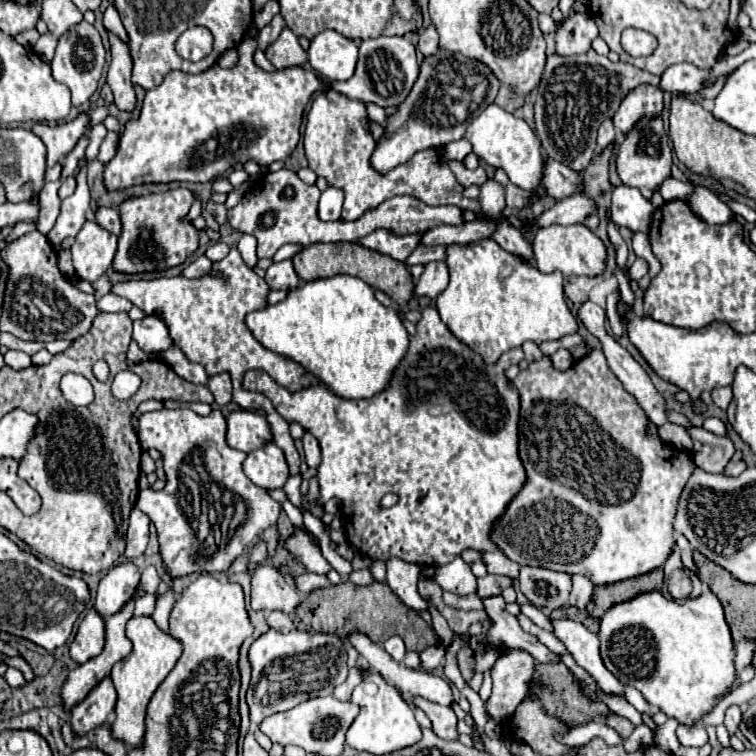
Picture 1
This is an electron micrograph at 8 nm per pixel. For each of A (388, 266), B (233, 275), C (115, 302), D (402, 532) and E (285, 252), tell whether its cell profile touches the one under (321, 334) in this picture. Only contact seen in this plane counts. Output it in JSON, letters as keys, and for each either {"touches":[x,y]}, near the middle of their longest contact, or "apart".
{"A":{"touches":[342,273]},"B":{"touches":[274,351]},"C":"apart","D":{"touches":[378,391]},"E":"apart"}

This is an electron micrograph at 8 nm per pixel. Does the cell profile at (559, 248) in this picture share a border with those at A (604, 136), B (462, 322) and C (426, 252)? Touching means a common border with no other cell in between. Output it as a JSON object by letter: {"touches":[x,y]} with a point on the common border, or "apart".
{"A":"apart","B":{"touches":[548,272]},"C":"apart"}

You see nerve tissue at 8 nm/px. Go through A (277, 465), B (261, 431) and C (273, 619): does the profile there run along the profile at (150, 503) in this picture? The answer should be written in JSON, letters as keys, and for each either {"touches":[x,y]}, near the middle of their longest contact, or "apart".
{"A":{"touches":[249,477]},"B":{"touches":[227,442]},"C":"apart"}

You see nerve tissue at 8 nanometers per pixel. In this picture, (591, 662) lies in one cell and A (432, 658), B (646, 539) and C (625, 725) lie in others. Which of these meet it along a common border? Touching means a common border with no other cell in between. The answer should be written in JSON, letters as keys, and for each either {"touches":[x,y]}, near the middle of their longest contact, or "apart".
{"A":"apart","B":"apart","C":"apart"}

